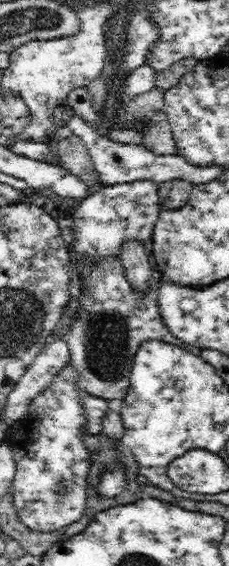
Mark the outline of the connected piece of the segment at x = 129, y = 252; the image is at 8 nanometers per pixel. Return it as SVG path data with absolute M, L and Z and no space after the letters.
M136 240L122 243L120 258L126 279L131 283L133 291L149 291L148 283L150 283L152 269L142 243Z

